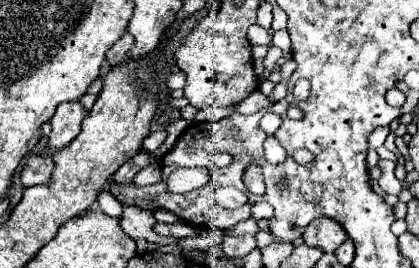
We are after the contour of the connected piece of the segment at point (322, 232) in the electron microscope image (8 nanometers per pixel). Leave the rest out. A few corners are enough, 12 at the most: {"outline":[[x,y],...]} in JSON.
{"outline":[[318,218],[302,238],[308,246],[334,252],[348,236],[338,222]]}

